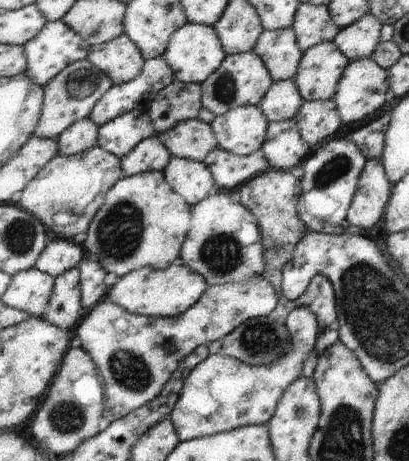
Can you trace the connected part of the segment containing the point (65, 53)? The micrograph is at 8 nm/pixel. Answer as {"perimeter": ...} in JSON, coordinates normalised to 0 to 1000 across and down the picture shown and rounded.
{"perimeter":[[[152,43],[112,46],[110,56],[59,98],[64,121],[61,161],[90,182],[110,187],[132,165],[139,165],[156,148],[171,139],[200,132],[213,126],[220,95],[210,93],[188,69],[169,61]]]}

